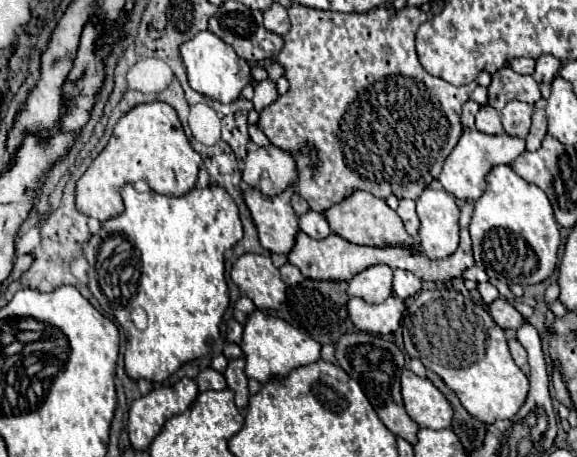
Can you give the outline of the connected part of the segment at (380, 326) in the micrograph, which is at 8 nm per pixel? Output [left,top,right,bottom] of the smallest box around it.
[348,295,404,335]

